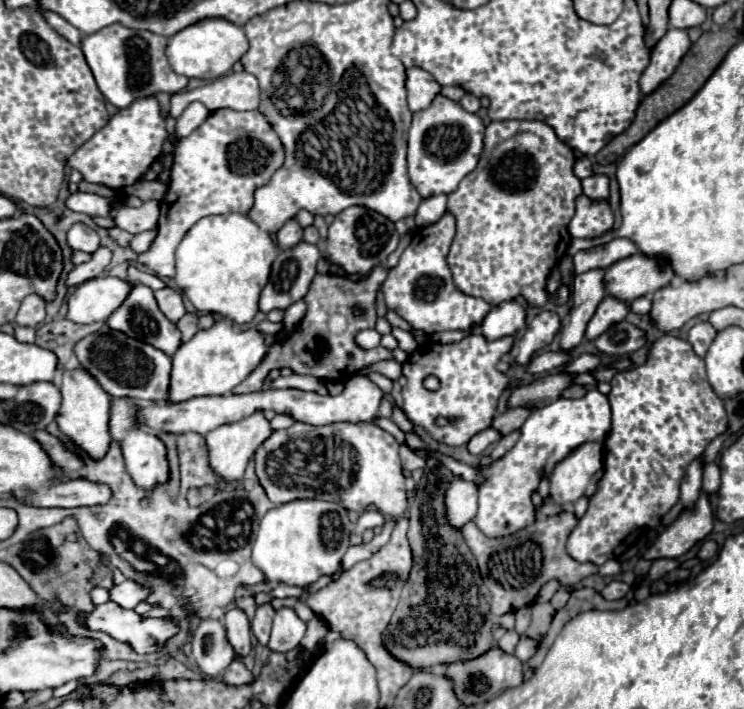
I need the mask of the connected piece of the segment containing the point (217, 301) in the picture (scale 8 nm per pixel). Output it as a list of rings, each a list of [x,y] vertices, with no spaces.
[[[244,213],[210,215],[200,219],[178,245],[174,281],[198,311],[220,313],[230,321],[244,325],[244,323],[250,323],[258,311],[258,297],[262,287],[268,283],[270,265],[276,259],[276,255],[278,255],[278,247],[274,245],[270,233],[260,229],[248,215]]]

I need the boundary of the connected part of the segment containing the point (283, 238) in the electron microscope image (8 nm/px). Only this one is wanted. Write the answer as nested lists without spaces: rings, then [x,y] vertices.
[[[290,219],[288,223],[284,223],[284,227],[276,233],[276,239],[278,239],[278,247],[280,249],[288,249],[288,247],[294,247],[296,243],[302,241],[302,227],[296,219]]]

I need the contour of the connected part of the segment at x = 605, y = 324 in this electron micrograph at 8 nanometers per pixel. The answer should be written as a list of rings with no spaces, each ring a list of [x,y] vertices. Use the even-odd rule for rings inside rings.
[[[604,297],[602,303],[598,305],[594,317],[588,323],[586,329],[586,337],[590,341],[594,341],[598,335],[602,335],[610,325],[624,321],[624,317],[630,311],[630,303],[620,303],[620,299],[608,299]]]

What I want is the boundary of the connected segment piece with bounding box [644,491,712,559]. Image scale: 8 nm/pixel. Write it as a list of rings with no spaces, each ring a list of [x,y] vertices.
[[[702,491],[698,501],[692,507],[680,511],[680,515],[664,527],[656,541],[646,551],[646,559],[660,557],[680,557],[700,539],[712,531],[712,507],[708,495]]]

